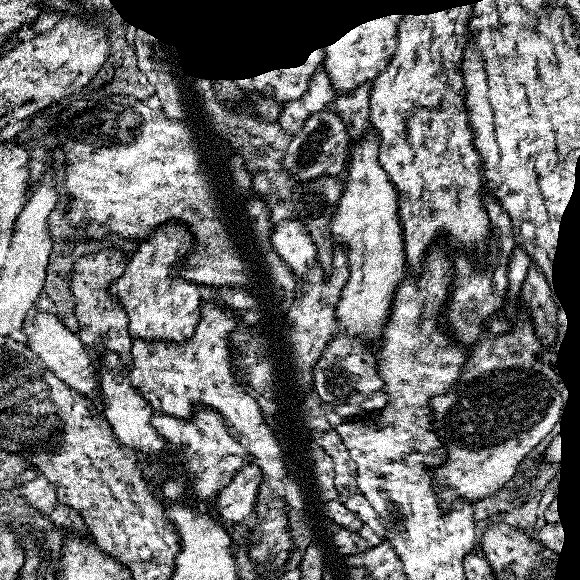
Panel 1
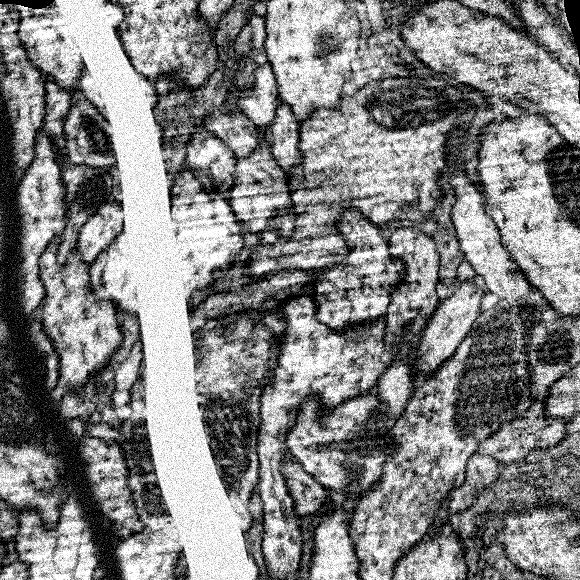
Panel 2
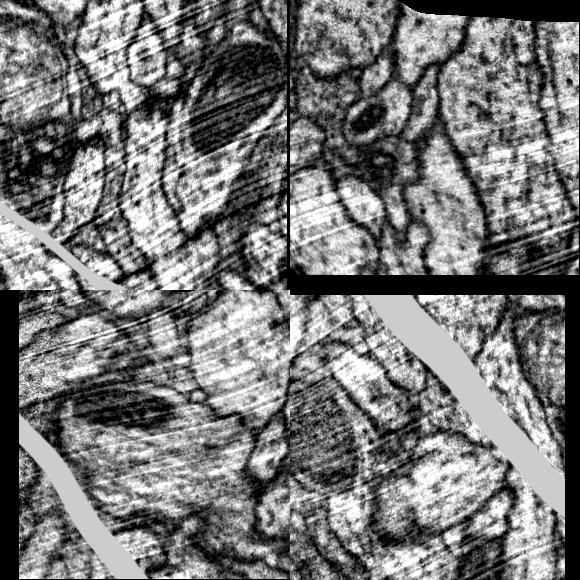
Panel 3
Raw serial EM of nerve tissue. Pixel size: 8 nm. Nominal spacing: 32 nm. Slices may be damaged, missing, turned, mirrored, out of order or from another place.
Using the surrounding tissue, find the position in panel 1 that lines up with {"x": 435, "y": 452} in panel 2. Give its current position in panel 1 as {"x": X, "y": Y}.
{"x": 87, "y": 474}

